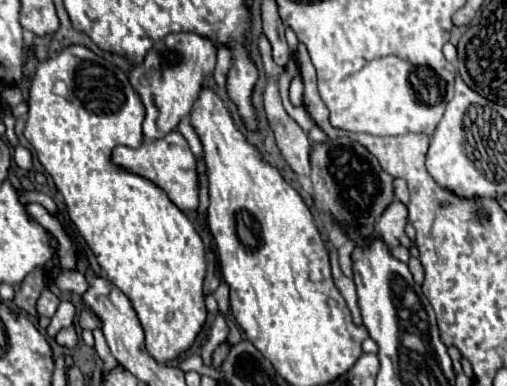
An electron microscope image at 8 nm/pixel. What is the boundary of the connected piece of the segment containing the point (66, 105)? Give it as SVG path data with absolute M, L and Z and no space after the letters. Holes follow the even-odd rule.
M71 44L61 48L57 56L51 56L37 66L29 86L29 118L25 126L25 138L31 142L41 166L63 194L73 224L91 246L105 276L131 300L145 330L147 352L159 364L167 364L191 348L207 320L207 308L203 302L203 278L207 262L205 244L199 232L167 198L167 194L153 182L121 170L111 162L111 152L116 146L135 148L142 144L143 114L143 102L139 102L139 96L135 94L123 70L97 56L89 48ZM57 80L67 84L69 100L53 94L53 84Z

